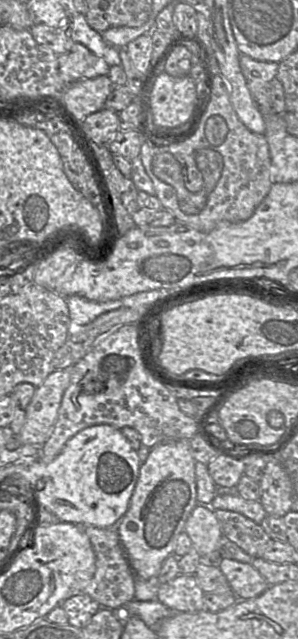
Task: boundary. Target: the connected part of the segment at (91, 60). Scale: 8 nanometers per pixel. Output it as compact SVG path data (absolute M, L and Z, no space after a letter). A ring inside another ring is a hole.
M77 44L64 54L58 54L59 71L62 76L62 93L72 83L88 78L107 75L111 68L82 44Z

